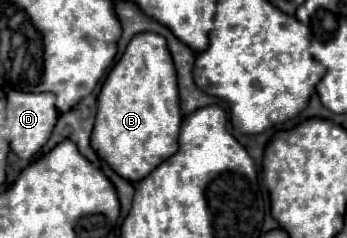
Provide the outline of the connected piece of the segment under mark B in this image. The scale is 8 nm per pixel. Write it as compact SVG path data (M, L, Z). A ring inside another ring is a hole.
M138 33L102 85L90 143L120 177L136 183L178 151L180 123L176 71L166 39L158 33Z

